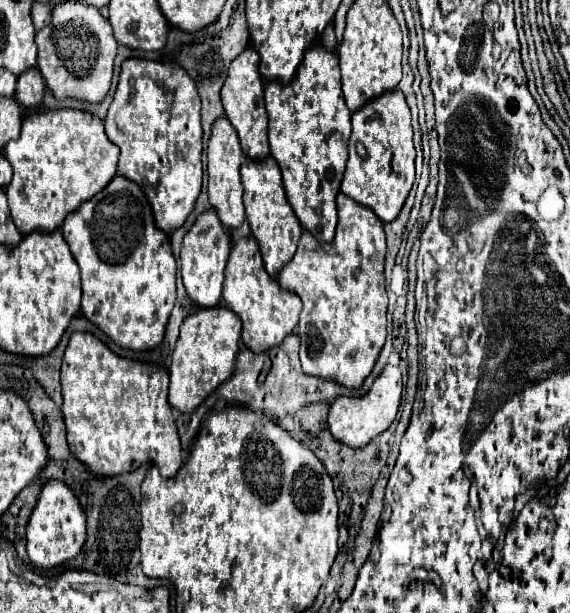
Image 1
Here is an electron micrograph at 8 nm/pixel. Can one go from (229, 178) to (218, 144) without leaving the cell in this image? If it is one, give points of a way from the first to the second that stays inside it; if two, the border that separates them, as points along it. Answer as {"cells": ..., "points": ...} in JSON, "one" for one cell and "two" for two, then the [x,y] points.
{"cells":"one","points":[[216,163]]}

